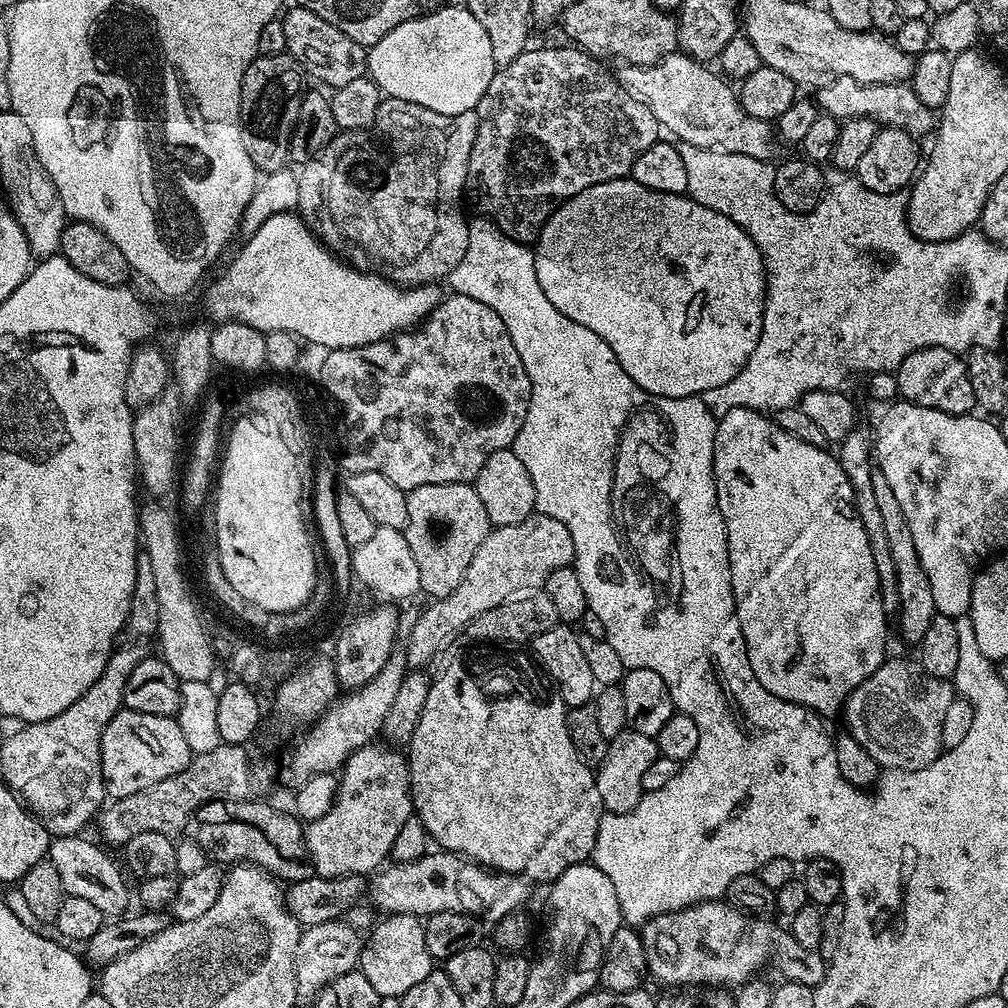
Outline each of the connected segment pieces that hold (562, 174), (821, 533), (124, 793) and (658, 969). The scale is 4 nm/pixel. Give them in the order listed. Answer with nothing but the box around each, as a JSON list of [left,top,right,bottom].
[[464,46,662,244],[714,408,888,714],[100,710,194,800],[640,899,826,990]]

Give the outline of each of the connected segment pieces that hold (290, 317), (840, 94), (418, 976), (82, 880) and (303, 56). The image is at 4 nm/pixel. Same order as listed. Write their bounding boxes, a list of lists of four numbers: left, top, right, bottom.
[[208,212,442,350],[814,76,934,138],[358,914,434,998],[47,834,130,917],[282,6,365,90]]

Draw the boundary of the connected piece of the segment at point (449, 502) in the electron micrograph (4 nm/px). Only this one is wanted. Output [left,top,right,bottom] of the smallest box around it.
[403,483,494,600]

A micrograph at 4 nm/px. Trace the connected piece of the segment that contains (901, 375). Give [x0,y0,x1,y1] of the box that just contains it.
[894,348,977,416]

